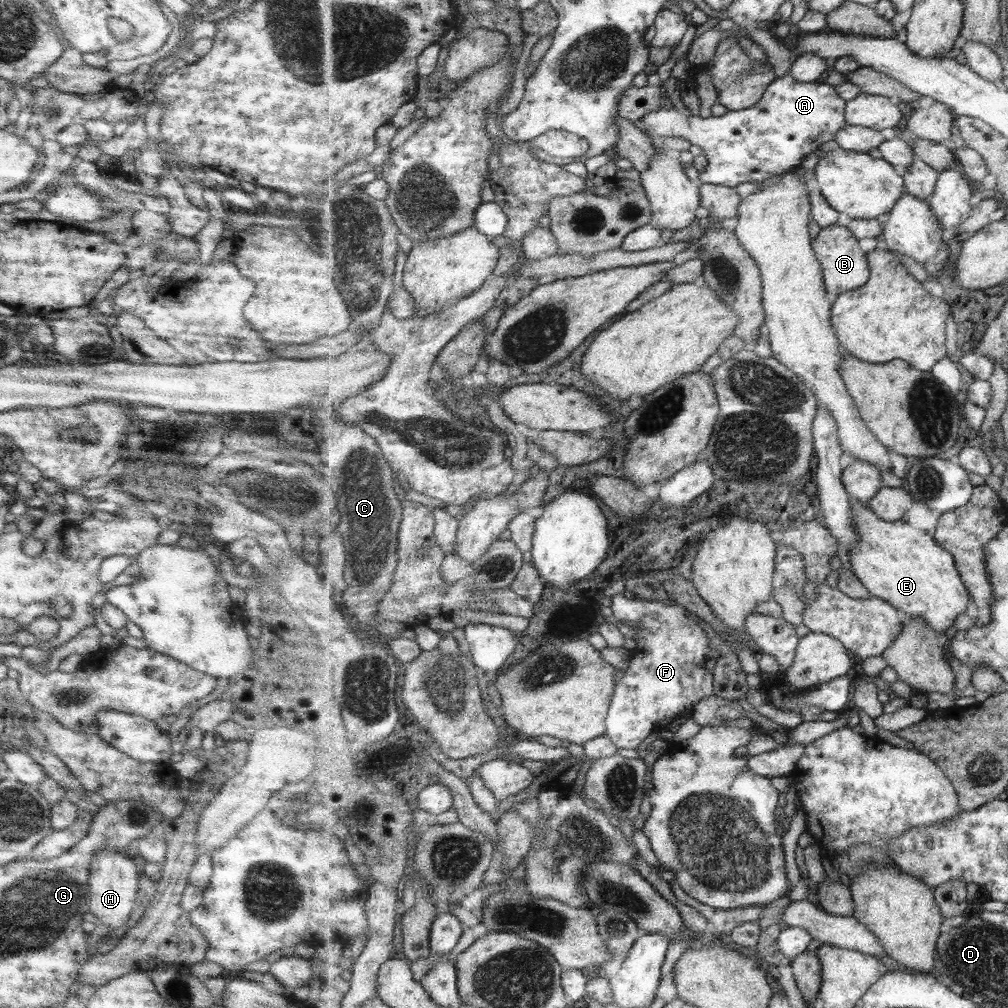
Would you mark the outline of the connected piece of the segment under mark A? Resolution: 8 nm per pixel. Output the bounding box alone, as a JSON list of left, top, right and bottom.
[642,73,848,188]

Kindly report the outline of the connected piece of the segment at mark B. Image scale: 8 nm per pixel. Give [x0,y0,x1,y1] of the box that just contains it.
[812,224,870,296]

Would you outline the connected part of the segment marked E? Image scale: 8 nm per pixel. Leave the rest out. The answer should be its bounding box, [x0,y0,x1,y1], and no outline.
[849,500,972,633]

